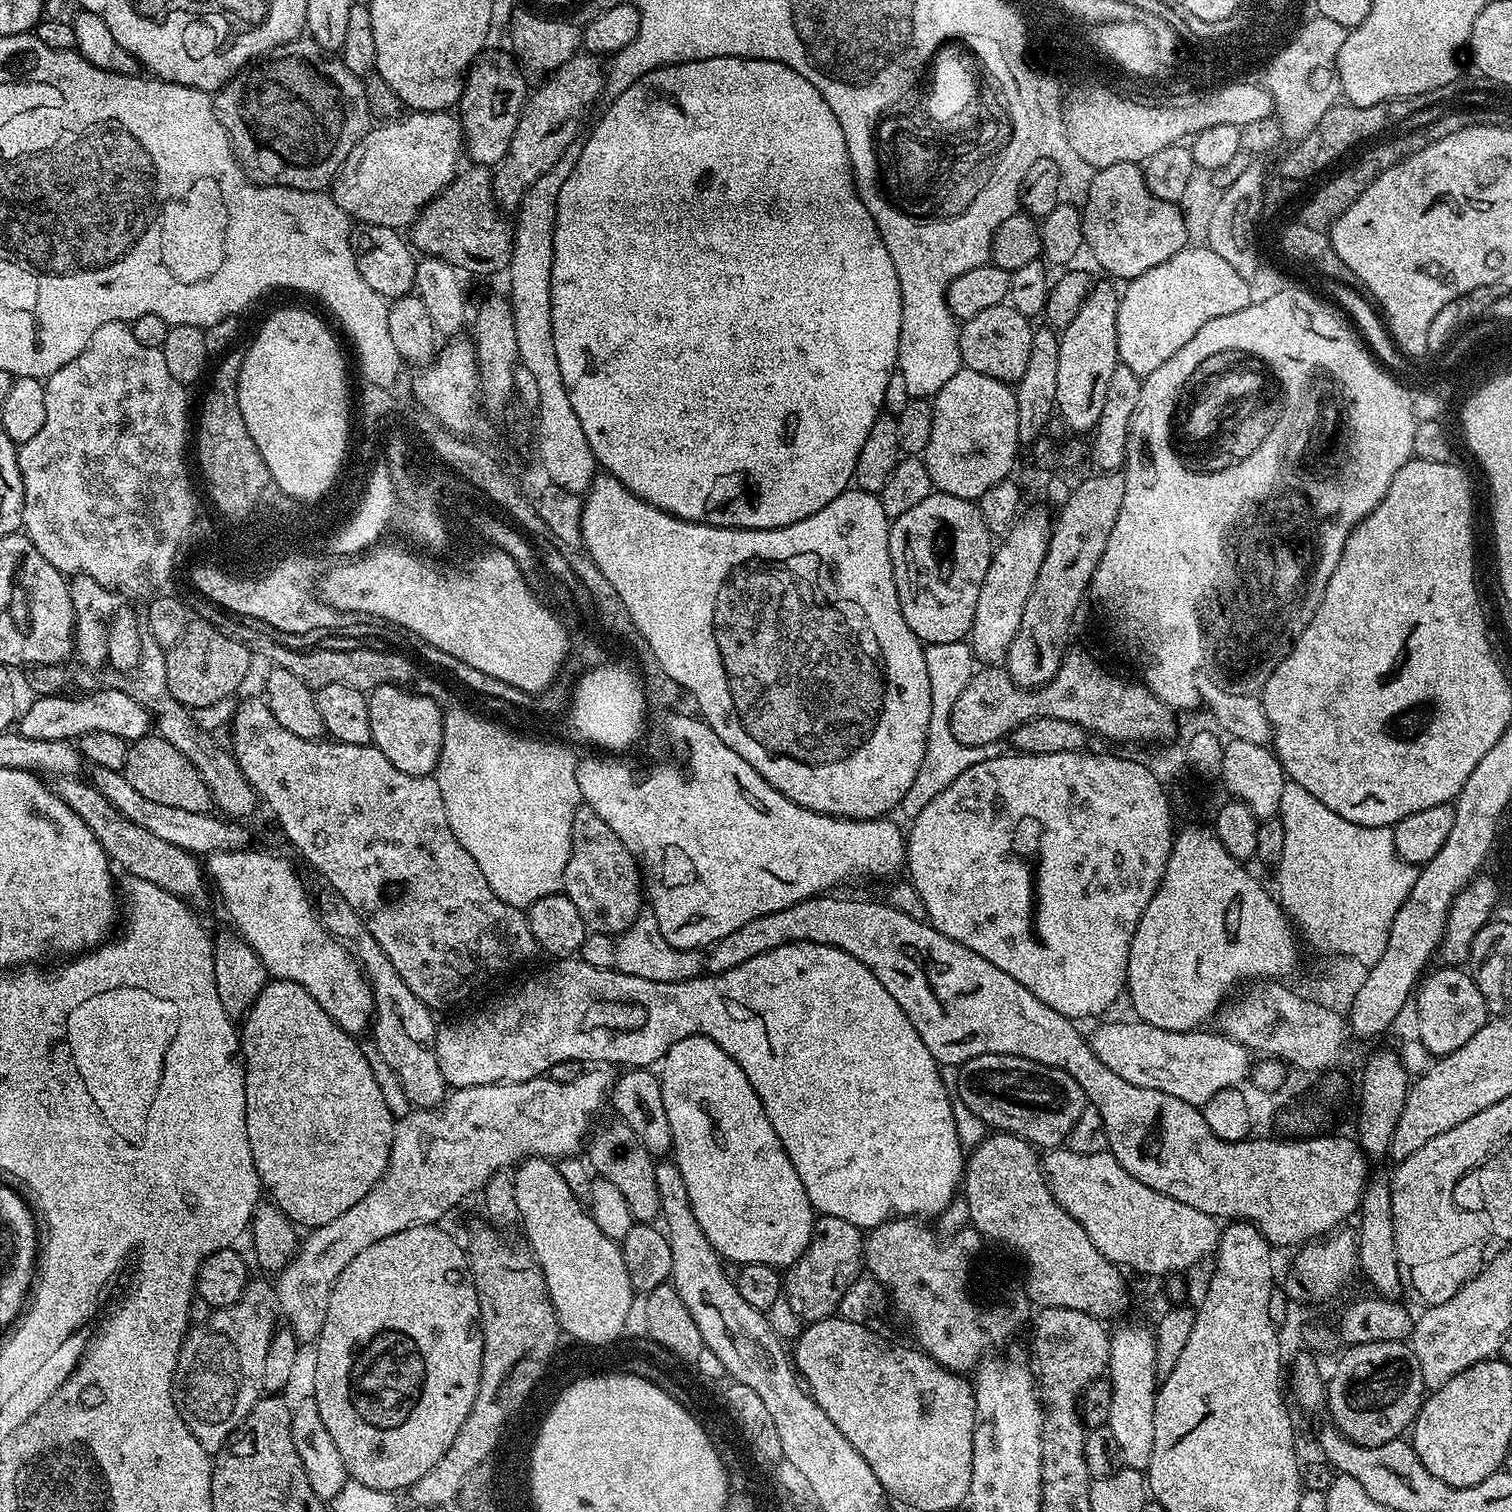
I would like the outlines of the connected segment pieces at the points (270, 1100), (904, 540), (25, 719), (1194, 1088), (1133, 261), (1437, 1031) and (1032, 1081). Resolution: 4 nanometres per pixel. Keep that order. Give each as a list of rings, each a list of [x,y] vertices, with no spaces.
[[[269,979],[263,990],[252,1001],[252,1008],[242,1020],[242,1031],[239,1033],[242,1049],[242,1063],[244,1066],[244,1089],[246,1090],[246,1134],[250,1138],[250,1154],[254,1158],[254,1166],[258,1170],[260,1187],[265,1193],[272,1195],[271,1203],[279,1208],[293,1225],[304,1230],[311,1230],[322,1226],[326,1222],[334,1222],[338,1214],[346,1214],[354,1202],[366,1198],[366,1194],[384,1176],[388,1169],[388,1159],[392,1149],[392,1135],[396,1129],[394,1117],[386,1098],[382,1098],[382,1090],[370,1070],[368,1053],[362,1047],[353,1033],[342,1030],[318,1006],[318,1002],[305,988],[289,980]]]
[[[933,491],[932,495],[922,498],[914,510],[906,510],[906,514],[891,521],[888,545],[898,602],[902,618],[906,618],[906,626],[910,626],[912,633],[925,645],[964,640],[972,631],[978,594],[994,551],[994,537],[986,522],[982,522],[979,507],[971,500]]]
[[[97,687],[93,691],[85,691],[78,696],[71,694],[36,696],[28,709],[23,709],[18,720],[18,730],[26,738],[35,740],[75,741],[82,734],[90,734],[94,730],[106,730],[108,734],[118,734],[118,738],[140,740],[149,735],[148,718],[150,712],[142,702],[136,701],[130,694],[120,689]]]
[[[1131,1018],[1125,1024],[1104,1024],[1090,1032],[1090,1043],[1094,1054],[1102,1062],[1102,1066],[1110,1066],[1118,1078],[1126,1078],[1134,1086],[1142,1086],[1150,1090],[1162,1090],[1162,1094],[1170,1094],[1174,1098],[1182,1098],[1182,1102],[1202,1106],[1218,1094],[1218,1090],[1234,1088],[1249,1079],[1254,1067],[1254,1056],[1249,1048],[1234,1042],[1229,1036],[1219,1031],[1193,1030],[1191,1032],[1171,1032],[1158,1026],[1150,1026],[1139,1018]]]
[[[1118,162],[1114,166],[1097,168],[1091,175],[1088,197],[1082,203],[1083,243],[1110,275],[1117,276],[1121,282],[1137,280],[1146,270],[1189,247],[1189,221],[1188,224],[1184,221],[1173,201],[1150,194],[1144,185],[1144,170],[1140,164]]]
[[[1456,966],[1438,968],[1440,969],[1432,977],[1429,975],[1419,985],[1414,996],[1416,1028],[1420,1031],[1418,1039],[1424,1045],[1424,1049],[1436,1058],[1457,1052],[1462,1045],[1470,1042],[1470,1038],[1474,1038],[1474,1034],[1478,1034],[1480,1027],[1490,1019],[1483,995],[1467,971],[1459,972],[1462,970]]]
[[[982,1054],[959,1065],[954,1092],[984,1125],[1013,1132],[1040,1150],[1061,1147],[1086,1107],[1082,1086],[1070,1074],[1010,1054]]]

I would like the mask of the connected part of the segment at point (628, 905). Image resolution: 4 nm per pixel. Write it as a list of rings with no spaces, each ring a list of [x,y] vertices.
[[[587,806],[577,808],[574,814],[572,849],[566,862],[562,892],[578,906],[578,914],[582,914],[585,925],[598,932],[626,931],[642,908],[642,873],[636,857],[626,850],[622,838]]]

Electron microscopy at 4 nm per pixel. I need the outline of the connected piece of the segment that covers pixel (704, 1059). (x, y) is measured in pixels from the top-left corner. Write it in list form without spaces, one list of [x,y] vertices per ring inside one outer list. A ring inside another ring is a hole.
[[[691,1036],[682,1038],[682,1042],[674,1042],[668,1053],[664,1055],[662,1067],[659,1069],[660,1085],[662,1086],[662,1102],[666,1102],[666,1118],[670,1118],[670,1134],[672,1135],[672,1152],[678,1170],[682,1170],[682,1178],[686,1182],[686,1194],[690,1206],[694,1210],[694,1218],[698,1218],[698,1226],[702,1226],[702,1234],[711,1242],[712,1247],[725,1261],[738,1264],[765,1264],[777,1270],[787,1269],[796,1263],[796,1259],[808,1249],[812,1240],[812,1225],[814,1223],[814,1209],[810,1198],[806,1194],[806,1186],[802,1186],[802,1178],[798,1178],[798,1170],[794,1170],[794,1162],[786,1154],[778,1134],[774,1134],[774,1126],[770,1126],[770,1118],[766,1118],[766,1110],[746,1074],[742,1074],[742,1066],[722,1050],[710,1038],[705,1036]]]

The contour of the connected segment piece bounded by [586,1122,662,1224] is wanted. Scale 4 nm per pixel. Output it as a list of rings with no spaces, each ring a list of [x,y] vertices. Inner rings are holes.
[[[615,1123],[610,1125],[605,1132],[598,1133],[596,1137],[593,1135],[587,1141],[587,1163],[594,1169],[597,1177],[614,1182],[614,1186],[618,1186],[622,1198],[626,1198],[626,1206],[630,1206],[633,1221],[651,1224],[662,1212],[658,1178],[656,1177],[657,1161],[652,1153],[633,1136],[627,1124]]]

